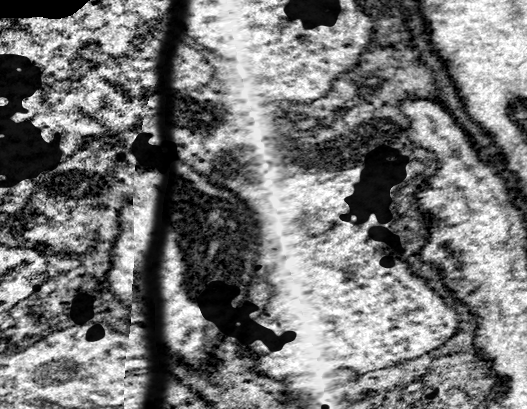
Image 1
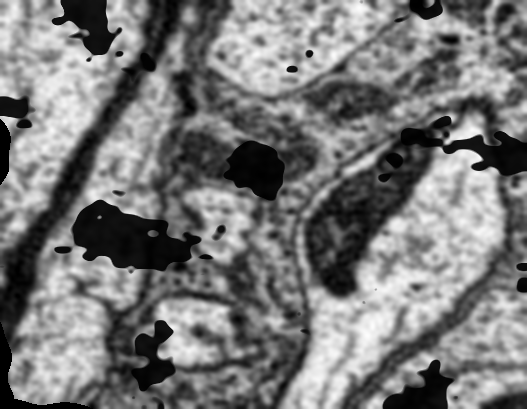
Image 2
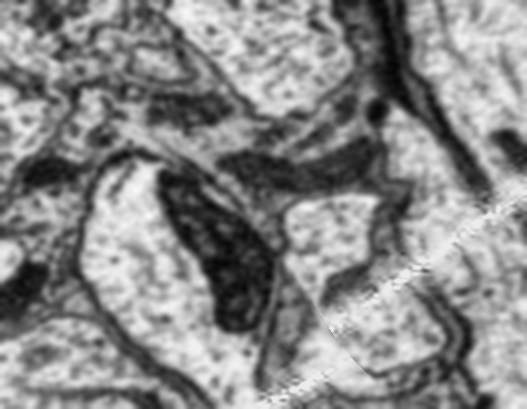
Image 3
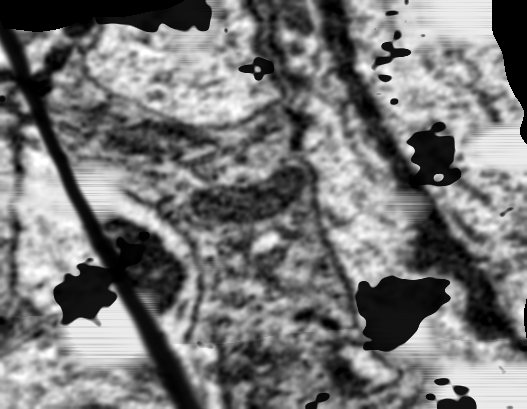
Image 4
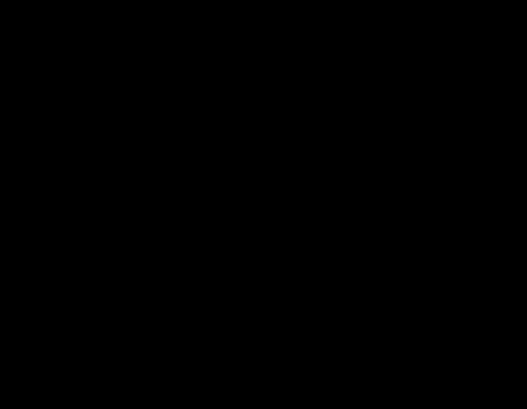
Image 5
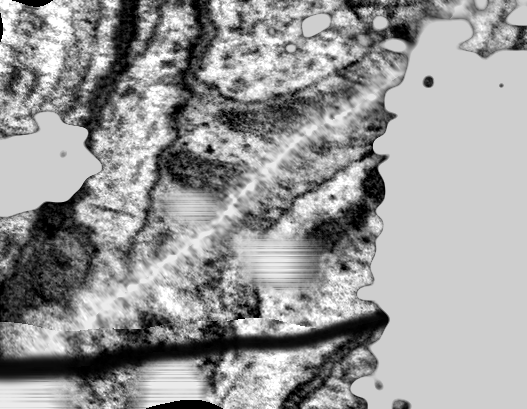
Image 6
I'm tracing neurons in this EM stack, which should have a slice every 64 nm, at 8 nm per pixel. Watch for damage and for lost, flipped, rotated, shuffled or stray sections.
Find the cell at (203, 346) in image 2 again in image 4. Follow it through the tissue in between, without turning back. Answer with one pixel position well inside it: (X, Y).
(366, 367)

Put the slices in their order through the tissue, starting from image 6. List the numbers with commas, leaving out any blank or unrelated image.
6, 4, 2, 3, 1

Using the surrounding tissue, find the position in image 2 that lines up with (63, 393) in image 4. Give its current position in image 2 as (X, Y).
(499, 350)

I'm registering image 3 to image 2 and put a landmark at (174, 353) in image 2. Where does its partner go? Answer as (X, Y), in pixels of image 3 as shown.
(391, 350)

